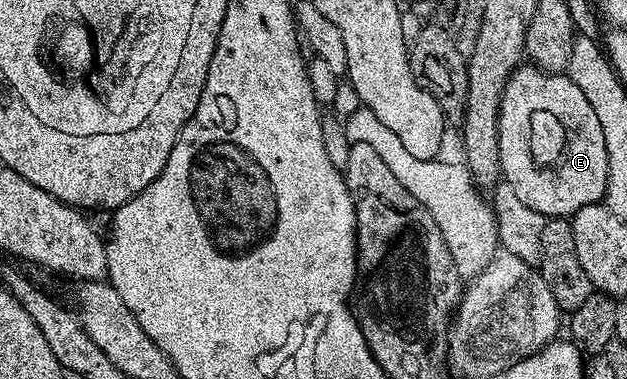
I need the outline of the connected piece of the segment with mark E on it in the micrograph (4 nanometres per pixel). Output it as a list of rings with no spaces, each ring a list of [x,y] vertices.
[[[530,63],[520,64],[505,83],[499,104],[499,171],[502,180],[513,187],[521,200],[548,219],[571,219],[575,213],[590,204],[600,204],[607,195],[609,159],[601,122],[581,87],[569,75],[547,73]]]

